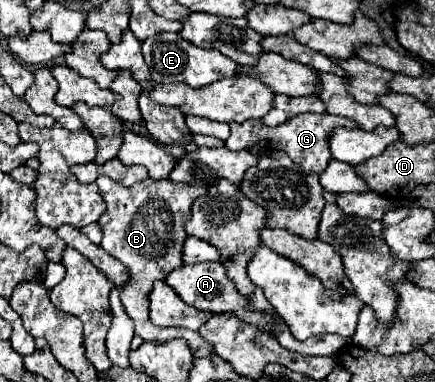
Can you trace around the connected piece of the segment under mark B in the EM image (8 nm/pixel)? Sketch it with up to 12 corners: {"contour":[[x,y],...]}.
{"contour":[[151,178],[97,186],[101,248],[129,272],[121,304],[145,342],[199,332],[149,320],[153,282],[183,266],[183,226],[207,188]]}

